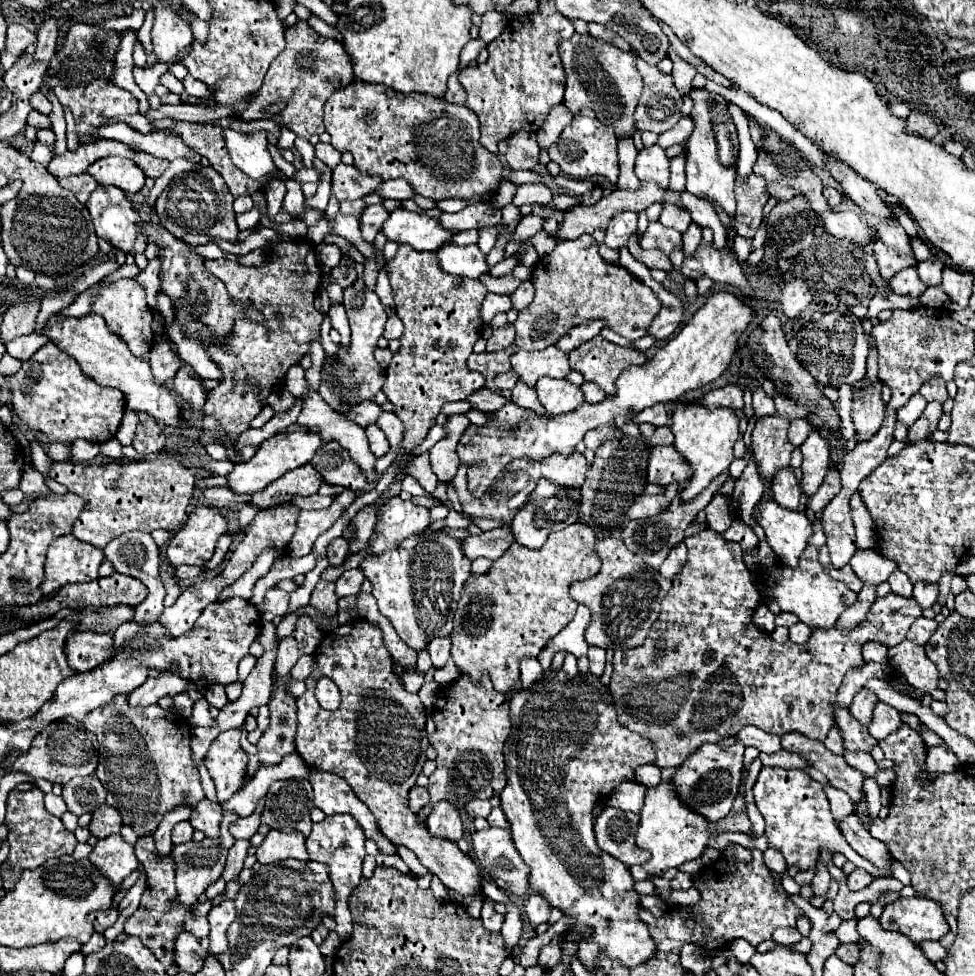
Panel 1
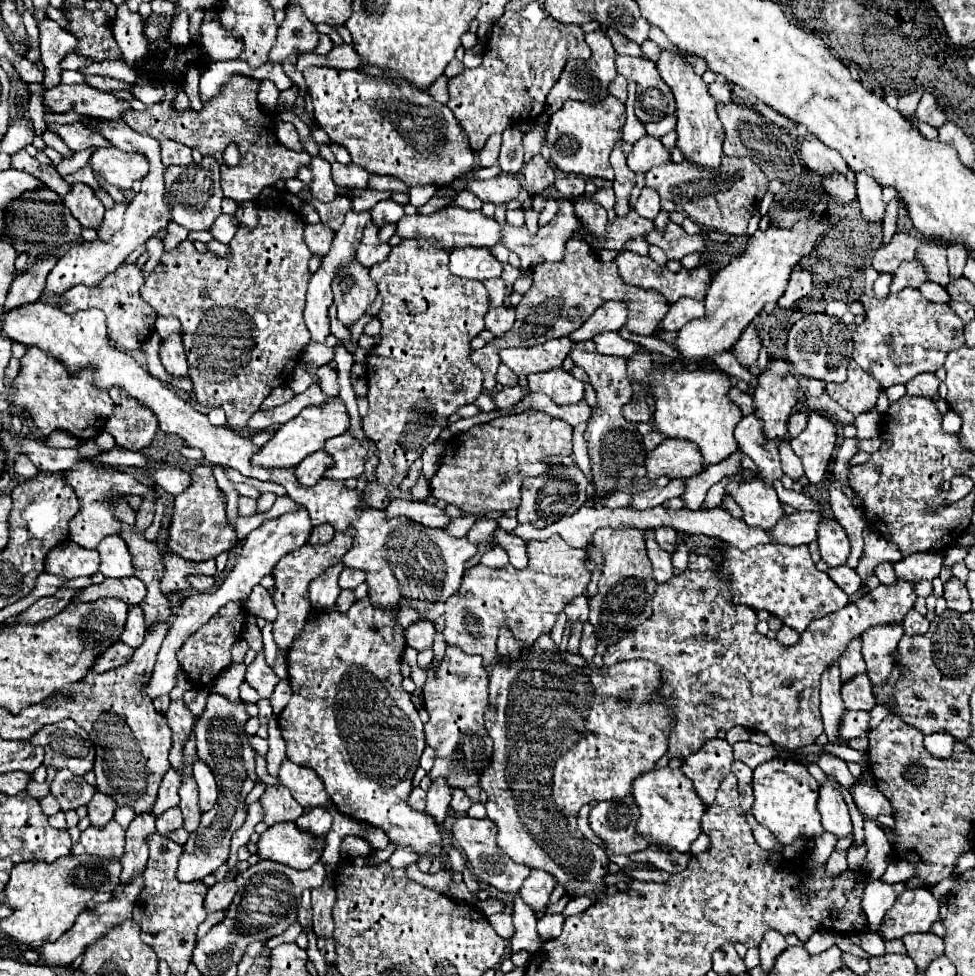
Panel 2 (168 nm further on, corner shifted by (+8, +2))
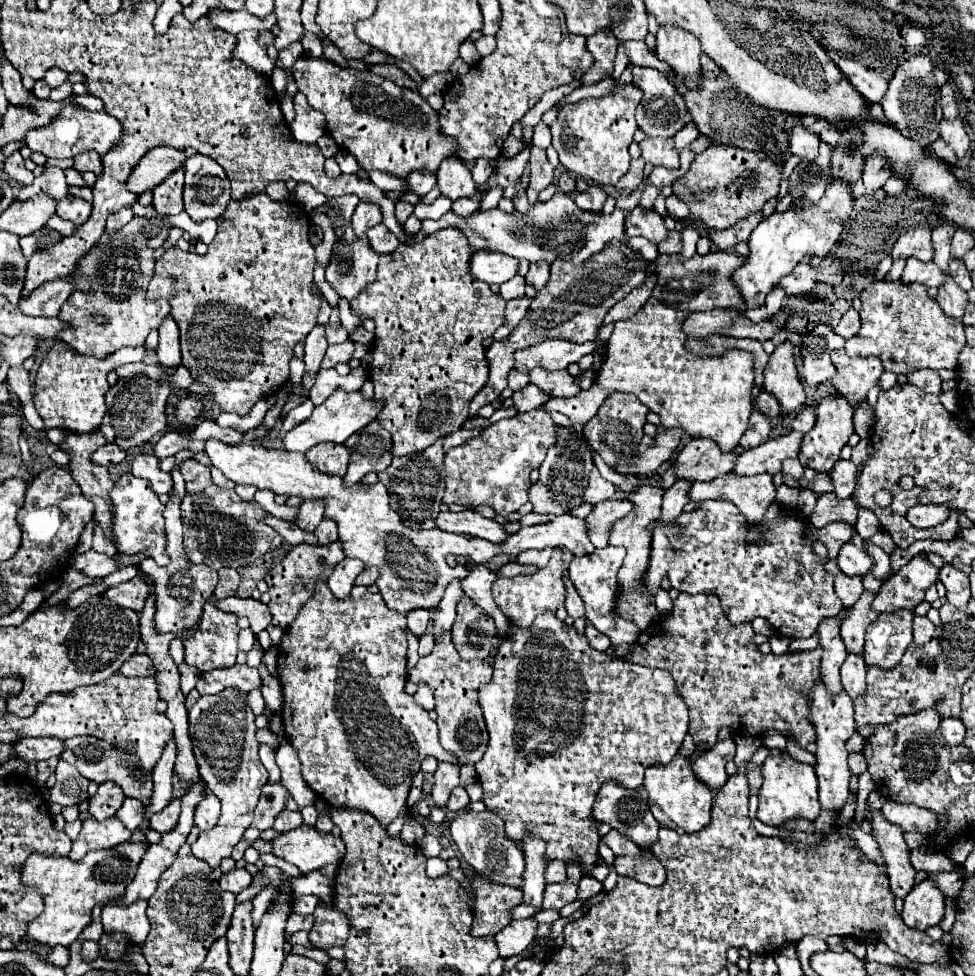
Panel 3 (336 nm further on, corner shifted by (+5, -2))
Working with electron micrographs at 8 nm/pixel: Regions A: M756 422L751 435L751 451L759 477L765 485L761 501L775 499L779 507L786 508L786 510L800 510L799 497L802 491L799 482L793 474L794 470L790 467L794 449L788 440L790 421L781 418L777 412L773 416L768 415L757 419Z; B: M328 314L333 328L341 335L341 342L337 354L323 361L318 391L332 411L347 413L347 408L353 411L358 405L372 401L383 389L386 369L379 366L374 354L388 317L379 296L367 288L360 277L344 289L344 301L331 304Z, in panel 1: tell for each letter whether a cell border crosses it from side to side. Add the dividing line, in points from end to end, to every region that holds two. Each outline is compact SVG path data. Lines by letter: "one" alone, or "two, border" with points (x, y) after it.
A: two, border (789, 467), (783, 468), (772, 479), (771, 489), (773, 498)
B: two, border (344, 301), (343, 305), (350, 333), (347, 345), (340, 345)

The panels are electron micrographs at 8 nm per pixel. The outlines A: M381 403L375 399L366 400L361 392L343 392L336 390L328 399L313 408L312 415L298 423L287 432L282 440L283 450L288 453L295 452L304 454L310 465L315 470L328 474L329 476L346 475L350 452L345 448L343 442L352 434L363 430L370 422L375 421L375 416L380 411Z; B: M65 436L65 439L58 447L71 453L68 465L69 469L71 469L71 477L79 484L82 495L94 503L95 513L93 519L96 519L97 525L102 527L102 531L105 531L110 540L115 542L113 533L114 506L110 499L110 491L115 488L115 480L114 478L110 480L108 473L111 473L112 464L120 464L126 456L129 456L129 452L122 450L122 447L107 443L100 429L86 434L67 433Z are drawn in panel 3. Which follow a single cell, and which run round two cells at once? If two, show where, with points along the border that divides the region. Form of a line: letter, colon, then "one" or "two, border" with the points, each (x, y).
A: two, border (342, 444), (331, 441), (320, 442), (304, 454)
B: two, border (106, 443), (102, 444), (89, 458), (94, 463), (104, 465), (109, 469)

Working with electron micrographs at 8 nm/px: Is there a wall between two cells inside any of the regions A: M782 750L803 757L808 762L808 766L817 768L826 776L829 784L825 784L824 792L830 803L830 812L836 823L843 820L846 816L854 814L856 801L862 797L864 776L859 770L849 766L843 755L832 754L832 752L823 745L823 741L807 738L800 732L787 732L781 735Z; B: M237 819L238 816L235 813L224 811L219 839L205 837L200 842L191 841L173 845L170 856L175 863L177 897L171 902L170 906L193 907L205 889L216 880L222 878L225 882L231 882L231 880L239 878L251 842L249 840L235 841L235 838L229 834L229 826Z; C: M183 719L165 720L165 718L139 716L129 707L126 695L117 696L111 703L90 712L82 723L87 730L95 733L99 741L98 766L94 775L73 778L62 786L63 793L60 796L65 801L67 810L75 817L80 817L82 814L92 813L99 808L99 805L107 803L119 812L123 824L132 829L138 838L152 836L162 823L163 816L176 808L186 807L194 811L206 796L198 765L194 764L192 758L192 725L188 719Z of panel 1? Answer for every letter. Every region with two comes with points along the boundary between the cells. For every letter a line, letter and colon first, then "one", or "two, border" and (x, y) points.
A: two, border (829, 784), (841, 789), (854, 803)
B: two, border (235, 841), (228, 849), (221, 877)
C: two, border (95, 774), (105, 788), (106, 802)

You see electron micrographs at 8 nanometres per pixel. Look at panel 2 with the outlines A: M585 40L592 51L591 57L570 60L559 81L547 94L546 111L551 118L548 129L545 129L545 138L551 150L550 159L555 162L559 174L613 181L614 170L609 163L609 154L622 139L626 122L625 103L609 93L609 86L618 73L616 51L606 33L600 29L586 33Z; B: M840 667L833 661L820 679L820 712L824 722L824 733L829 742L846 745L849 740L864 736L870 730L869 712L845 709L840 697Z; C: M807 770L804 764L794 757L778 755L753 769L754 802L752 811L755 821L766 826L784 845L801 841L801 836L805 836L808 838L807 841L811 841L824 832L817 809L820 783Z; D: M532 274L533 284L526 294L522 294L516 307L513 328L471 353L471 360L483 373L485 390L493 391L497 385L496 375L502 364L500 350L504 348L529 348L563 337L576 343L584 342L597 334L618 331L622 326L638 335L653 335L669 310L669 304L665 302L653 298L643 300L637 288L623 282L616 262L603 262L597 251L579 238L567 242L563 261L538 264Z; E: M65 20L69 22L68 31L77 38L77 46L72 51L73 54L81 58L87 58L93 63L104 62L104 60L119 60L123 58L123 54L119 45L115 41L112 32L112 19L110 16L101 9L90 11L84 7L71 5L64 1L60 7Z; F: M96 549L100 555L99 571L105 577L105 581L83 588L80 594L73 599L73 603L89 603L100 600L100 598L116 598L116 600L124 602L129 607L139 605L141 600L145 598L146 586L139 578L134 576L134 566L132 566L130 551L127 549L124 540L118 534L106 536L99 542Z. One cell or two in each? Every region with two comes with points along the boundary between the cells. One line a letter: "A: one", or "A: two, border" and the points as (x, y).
A: two, border (609, 94), (596, 102), (569, 99), (559, 109), (550, 113)
B: two, border (846, 710), (838, 723), (838, 743)
C: one
D: two, border (627, 325), (627, 305), (621, 299), (611, 299), (605, 301), (567, 336)
E: one
F: two, border (133, 575), (119, 576), (105, 577)

